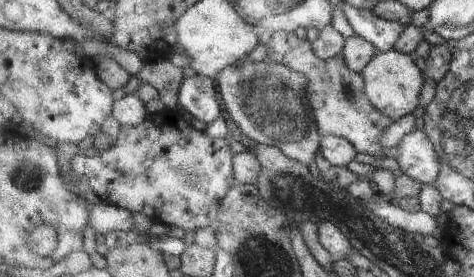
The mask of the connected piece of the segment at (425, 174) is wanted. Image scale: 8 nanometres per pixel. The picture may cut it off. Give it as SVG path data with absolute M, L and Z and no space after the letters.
M424 131L410 132L402 138L396 149L398 150L396 160L404 174L432 187L440 180L442 174L440 154Z

